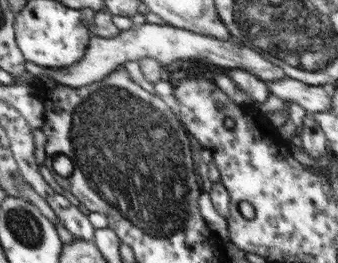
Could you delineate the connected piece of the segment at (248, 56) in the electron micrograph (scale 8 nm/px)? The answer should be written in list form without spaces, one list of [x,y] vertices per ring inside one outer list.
[[[145,22],[144,24],[136,25],[128,30],[120,30],[120,32],[112,38],[97,37],[92,35],[88,45],[88,50],[85,55],[77,62],[72,65],[71,68],[45,68],[37,66],[31,62],[25,62],[26,71],[30,72],[37,79],[42,76],[51,77],[57,84],[71,86],[72,88],[82,88],[83,86],[89,85],[90,83],[101,81],[104,77],[107,77],[111,72],[115,72],[120,69],[123,63],[126,61],[138,61],[145,57],[156,59],[163,68],[166,68],[171,63],[183,61],[191,61],[191,59],[203,59],[213,65],[219,65],[222,68],[241,68],[246,69],[249,73],[256,75],[259,79],[268,81],[277,81],[287,77],[287,73],[284,69],[279,69],[279,66],[275,65],[274,62],[267,61],[265,57],[257,55],[255,51],[251,51],[249,47],[243,47],[241,39],[237,40],[228,39],[228,41],[221,41],[215,37],[209,37],[208,35],[201,35],[200,33],[193,33],[185,29],[179,29],[169,24],[151,24]]]

